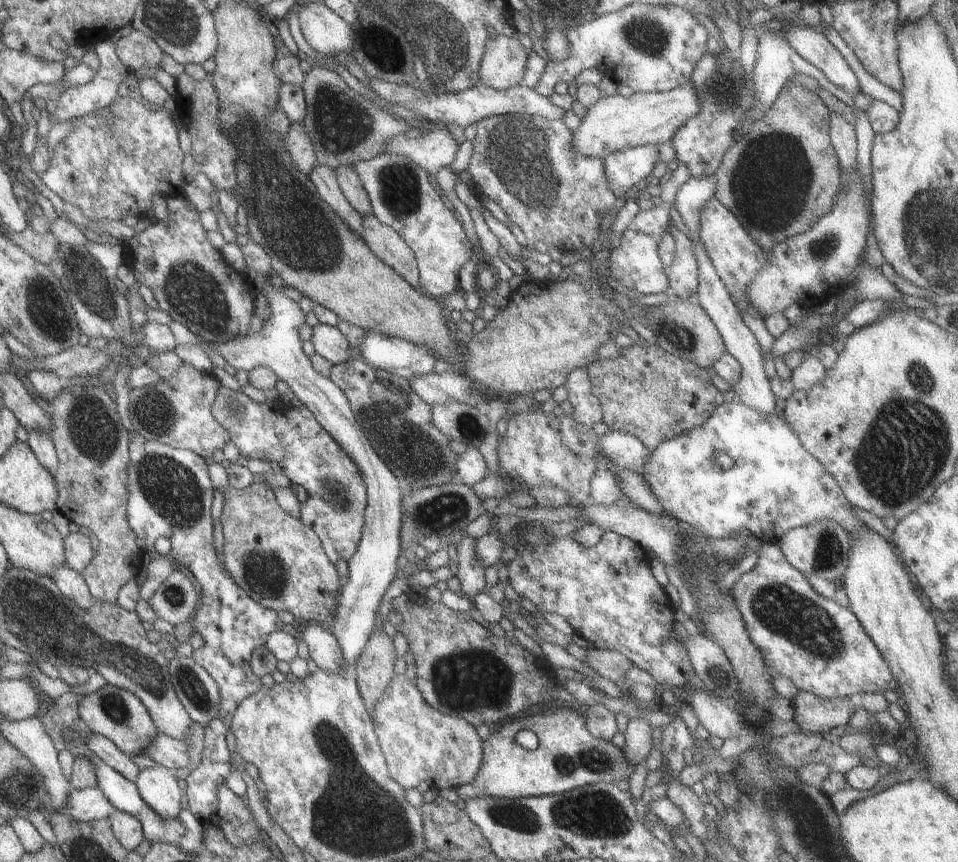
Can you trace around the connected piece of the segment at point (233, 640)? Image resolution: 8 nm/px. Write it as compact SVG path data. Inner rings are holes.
M130 431L130 441L128 444L129 468L127 468L127 502L125 502L125 518L129 528L133 531L137 541L142 547L142 551L153 551L153 543L159 536L167 538L170 550L166 556L178 562L191 572L197 580L201 589L199 606L195 608L193 616L189 619L189 624L197 632L204 644L193 651L192 658L199 666L209 673L211 680L217 683L217 694L219 694L219 708L217 716L203 726L203 746L201 750L201 762L199 766L189 770L185 778L186 787L183 790L187 810L199 821L212 821L217 812L217 786L224 784L225 778L229 776L229 752L225 736L229 732L230 720L235 708L239 706L241 700L252 695L262 684L259 677L251 672L249 660L255 648L264 644L266 636L274 630L279 630L283 622L279 620L274 610L263 608L260 604L253 602L233 580L227 575L222 566L222 562L217 562L217 552L213 550L213 536L211 516L209 513L213 486L209 480L206 469L206 462L200 456L187 449L176 449L172 446L157 441L145 440L137 432Z

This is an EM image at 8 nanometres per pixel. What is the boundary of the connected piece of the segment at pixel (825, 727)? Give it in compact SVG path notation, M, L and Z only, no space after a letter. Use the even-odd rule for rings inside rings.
M797 691L790 699L792 721L805 733L843 730L851 718L857 701L852 697L819 698L811 692Z

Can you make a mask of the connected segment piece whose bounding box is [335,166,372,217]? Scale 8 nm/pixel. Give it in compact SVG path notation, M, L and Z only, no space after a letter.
M339 166L335 170L335 174L340 191L345 200L351 204L351 208L355 212L359 212L362 217L372 214L369 199L365 190L361 188L361 183L355 174L355 170L353 170L353 166Z

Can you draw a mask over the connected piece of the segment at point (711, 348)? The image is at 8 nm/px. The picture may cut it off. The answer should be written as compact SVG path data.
M671 296L661 301L661 304L645 305L643 316L645 316L645 328L651 330L655 336L657 346L669 354L688 360L706 369L717 362L726 353L721 336L705 314L705 311L697 304L688 302L687 299L673 298Z

